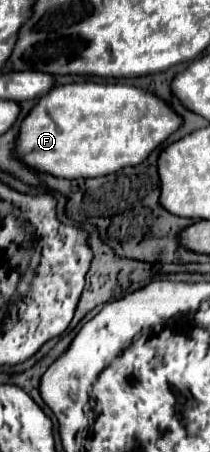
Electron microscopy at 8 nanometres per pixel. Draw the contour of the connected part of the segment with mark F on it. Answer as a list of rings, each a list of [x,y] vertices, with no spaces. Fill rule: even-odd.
[[[77,81],[51,89],[21,123],[17,157],[65,179],[87,179],[143,163],[153,149],[183,127],[183,117],[147,89],[123,83]]]

